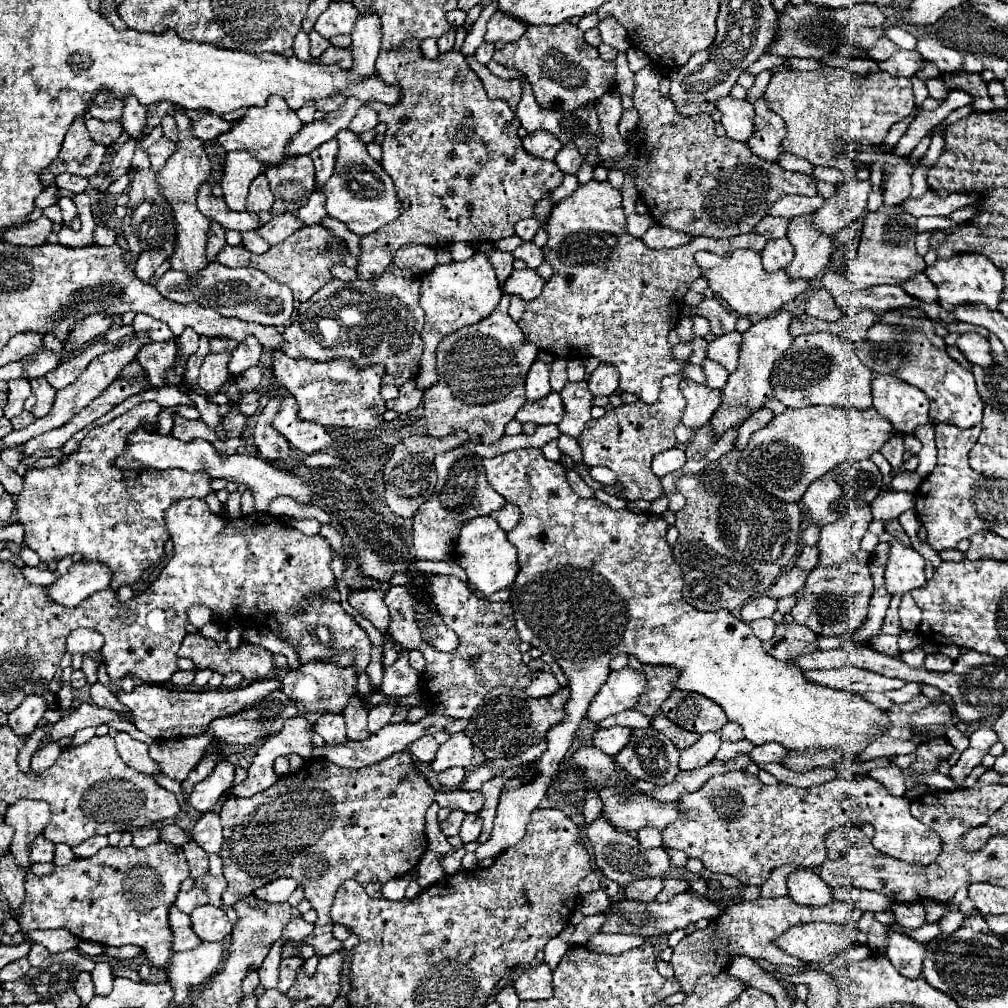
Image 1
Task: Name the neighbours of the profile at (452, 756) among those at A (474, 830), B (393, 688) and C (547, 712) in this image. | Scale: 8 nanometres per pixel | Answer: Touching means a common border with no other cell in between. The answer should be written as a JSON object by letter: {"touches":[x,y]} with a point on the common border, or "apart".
{"A":"apart","B":"apart","C":{"touches":[469,738]}}

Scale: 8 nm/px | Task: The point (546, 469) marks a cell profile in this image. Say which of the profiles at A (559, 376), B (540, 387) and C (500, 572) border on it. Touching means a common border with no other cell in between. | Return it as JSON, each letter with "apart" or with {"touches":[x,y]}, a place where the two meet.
{"A":"apart","B":"apart","C":{"touches":[517,557]}}

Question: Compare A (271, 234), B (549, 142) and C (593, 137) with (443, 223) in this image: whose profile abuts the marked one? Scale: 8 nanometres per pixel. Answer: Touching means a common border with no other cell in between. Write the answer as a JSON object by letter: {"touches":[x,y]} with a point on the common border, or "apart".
{"A":"apart","B":{"touches":[534,155]},"C":{"touches":[518,119]}}

